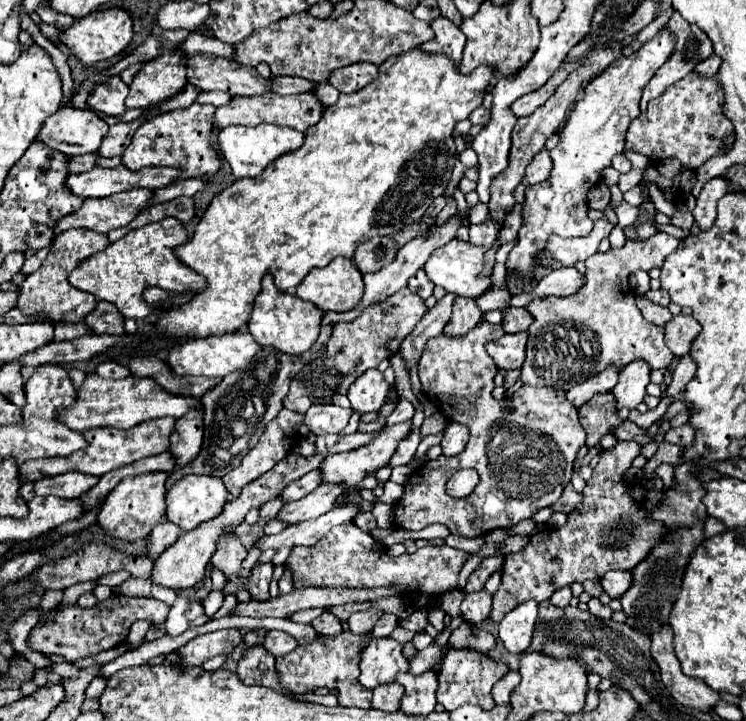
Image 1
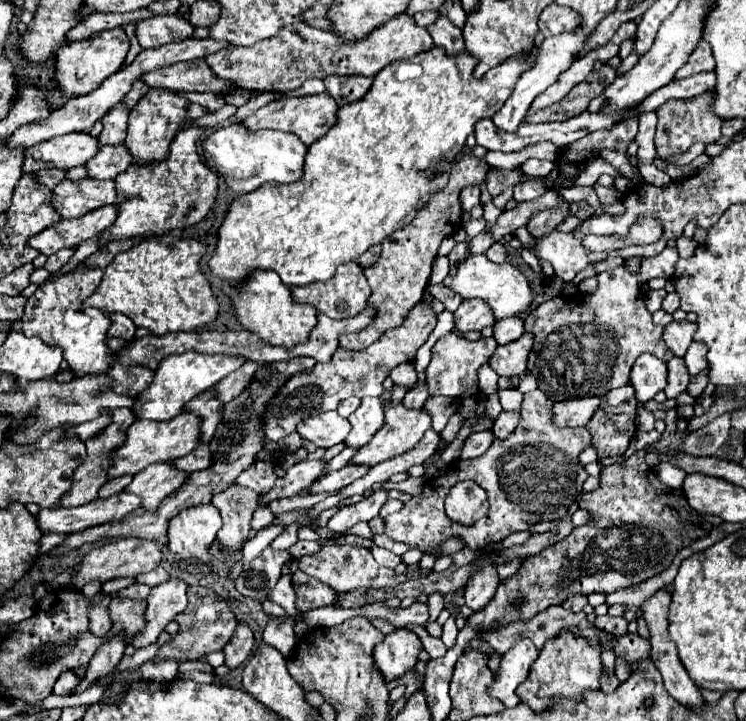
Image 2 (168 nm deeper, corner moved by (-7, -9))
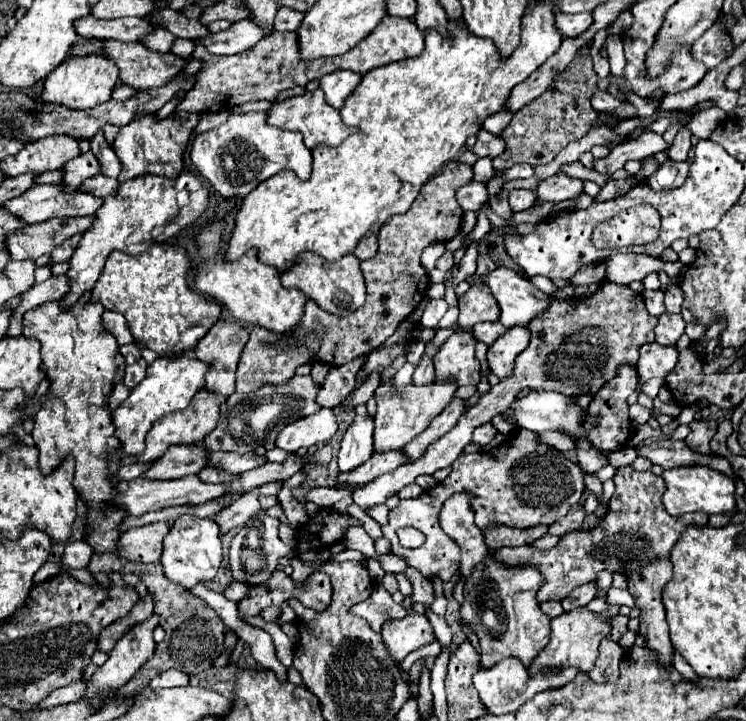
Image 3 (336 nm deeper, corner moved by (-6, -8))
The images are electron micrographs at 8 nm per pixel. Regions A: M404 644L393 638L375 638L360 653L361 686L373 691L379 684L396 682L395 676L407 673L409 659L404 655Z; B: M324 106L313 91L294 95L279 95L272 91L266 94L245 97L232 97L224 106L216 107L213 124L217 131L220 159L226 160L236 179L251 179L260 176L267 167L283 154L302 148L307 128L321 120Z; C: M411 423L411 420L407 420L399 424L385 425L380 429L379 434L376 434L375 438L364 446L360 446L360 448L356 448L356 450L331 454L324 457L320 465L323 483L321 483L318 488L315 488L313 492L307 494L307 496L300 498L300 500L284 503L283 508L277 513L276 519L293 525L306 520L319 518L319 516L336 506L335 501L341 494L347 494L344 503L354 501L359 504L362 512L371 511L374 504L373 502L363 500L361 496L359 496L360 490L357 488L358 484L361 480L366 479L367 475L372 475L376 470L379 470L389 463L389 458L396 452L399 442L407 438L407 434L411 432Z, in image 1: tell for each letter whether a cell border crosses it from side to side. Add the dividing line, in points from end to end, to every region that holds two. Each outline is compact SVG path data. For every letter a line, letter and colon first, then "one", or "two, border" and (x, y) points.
A: one
B: two, border (216, 130), (232, 124), (251, 126), (269, 122), (287, 125), (303, 133)
C: two, border (323, 483), (329, 481), (340, 482), (344, 486), (343, 491), (345, 493)

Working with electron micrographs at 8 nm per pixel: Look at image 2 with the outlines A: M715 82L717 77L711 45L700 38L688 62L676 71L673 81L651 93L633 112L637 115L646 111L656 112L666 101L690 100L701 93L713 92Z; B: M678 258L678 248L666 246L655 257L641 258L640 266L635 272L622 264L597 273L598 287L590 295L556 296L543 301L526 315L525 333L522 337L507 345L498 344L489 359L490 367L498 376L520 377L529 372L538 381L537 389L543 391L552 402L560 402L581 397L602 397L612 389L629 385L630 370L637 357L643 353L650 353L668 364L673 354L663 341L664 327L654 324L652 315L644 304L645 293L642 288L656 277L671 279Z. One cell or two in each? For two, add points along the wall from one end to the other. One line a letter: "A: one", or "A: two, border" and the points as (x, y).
A: two, border (714, 71), (705, 70), (680, 80), (673, 80)
B: two, border (525, 332), (527, 331), (533, 337), (533, 343), (526, 361), (527, 371)

